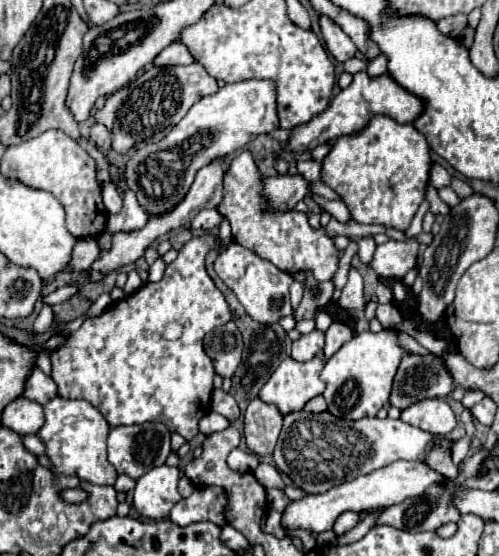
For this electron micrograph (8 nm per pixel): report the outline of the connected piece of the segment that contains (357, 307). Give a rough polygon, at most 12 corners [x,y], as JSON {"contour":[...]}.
{"contour":[[350,269],[338,305],[344,311],[366,309],[362,299],[362,277]]}

